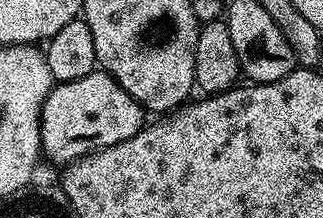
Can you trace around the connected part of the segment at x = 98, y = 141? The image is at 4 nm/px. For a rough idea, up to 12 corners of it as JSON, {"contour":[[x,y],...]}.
{"contour":[[98,68],[54,85],[41,148],[64,168],[135,136],[147,111]]}

